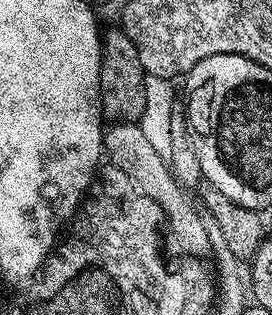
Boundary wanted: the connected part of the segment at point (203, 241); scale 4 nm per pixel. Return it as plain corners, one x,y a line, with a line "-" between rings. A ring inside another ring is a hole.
110,124
103,133
103,149
108,160
109,157
113,160
110,161
112,168
123,171
123,175
130,177
148,197
155,199
155,203
159,203
164,224
167,229
169,225
178,247
183,251
182,254
202,259
208,258
210,226
207,224
206,218
199,212
195,201
195,206
193,206
192,199
181,190
180,183
173,178
173,173
169,170
170,162
161,157
159,151
155,151
155,147
151,147
151,142
147,140
147,135
143,135
140,124

